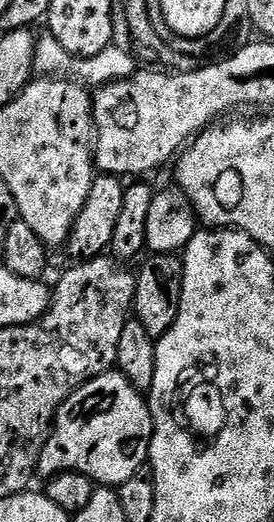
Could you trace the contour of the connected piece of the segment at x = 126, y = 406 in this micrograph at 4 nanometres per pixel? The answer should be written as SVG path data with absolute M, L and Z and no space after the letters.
M109 371L98 375L94 379L90 379L85 385L79 385L73 393L62 403L60 410L56 412L55 418L52 422L52 434L48 436L48 441L42 447L40 458L36 464L37 474L41 478L47 479L65 473L66 471L78 471L82 475L86 475L90 480L96 482L100 487L119 487L122 483L126 483L126 479L137 476L141 472L140 469L145 468L148 461L148 448L152 446L152 412L148 406L145 394L141 390L135 389L130 383L130 379L126 379L126 375L122 375L119 371Z

